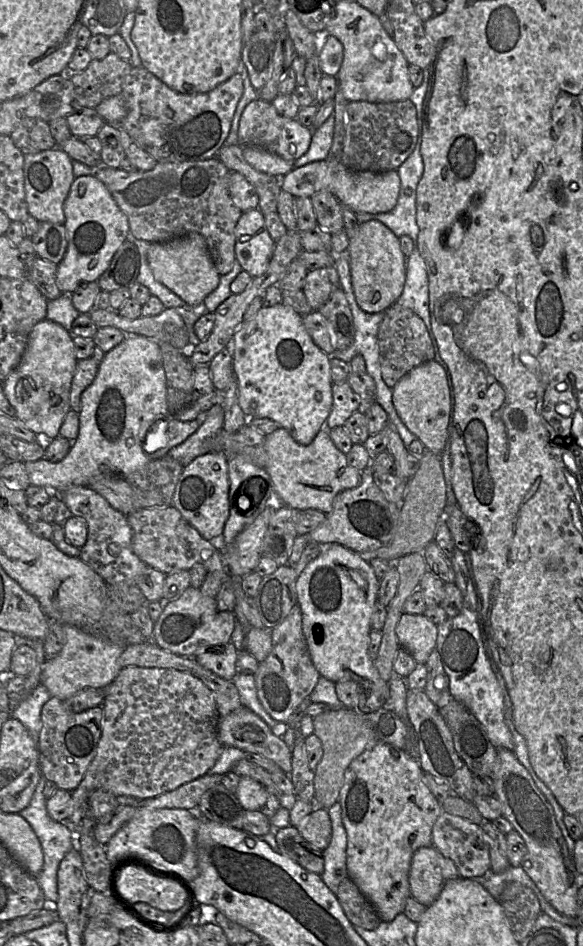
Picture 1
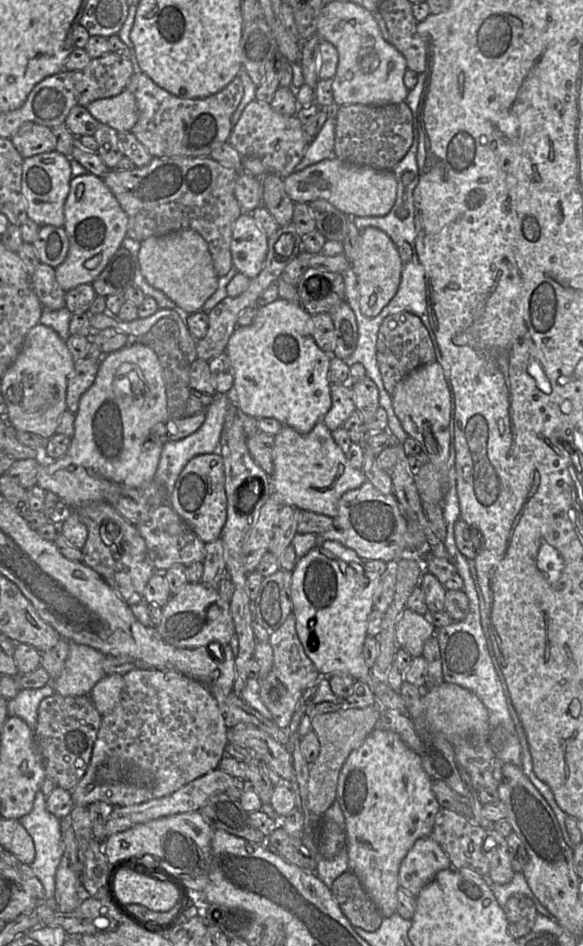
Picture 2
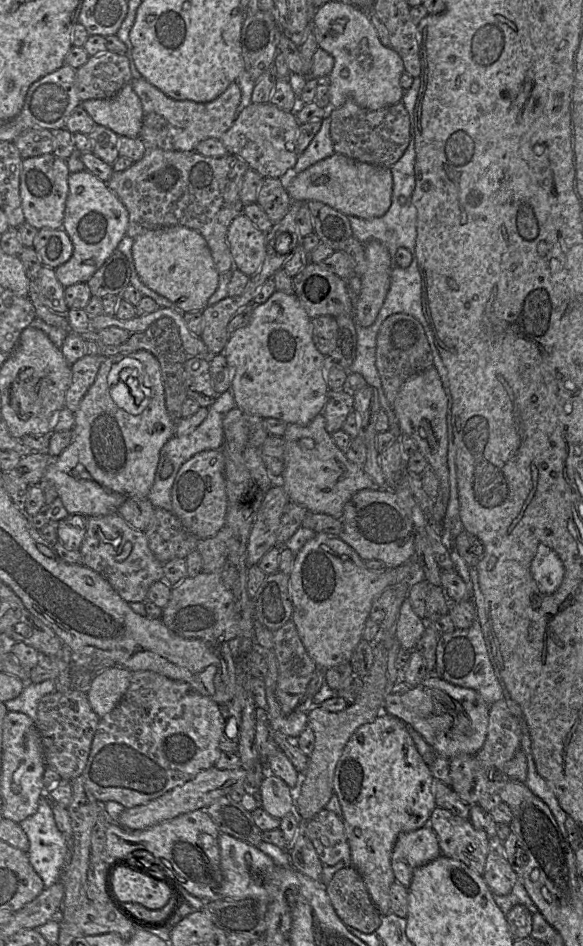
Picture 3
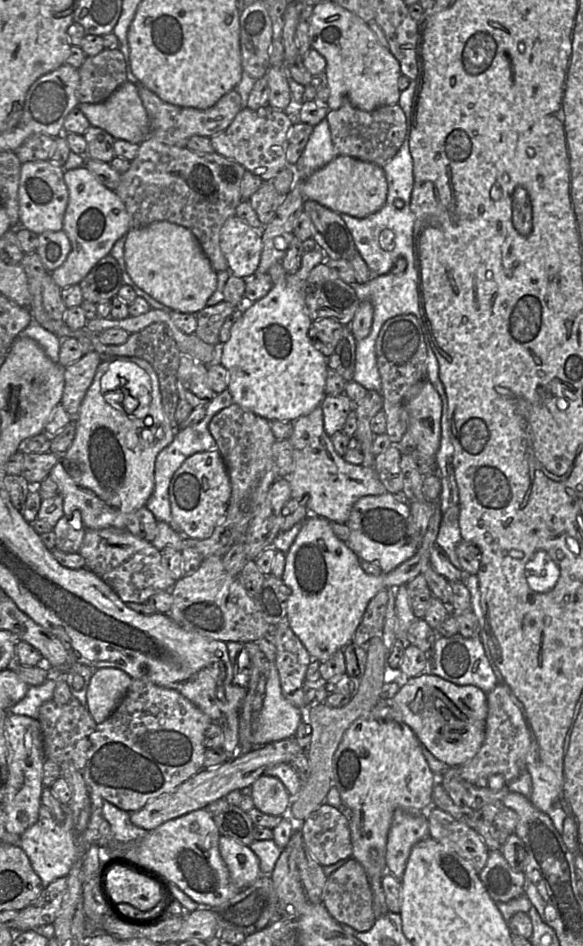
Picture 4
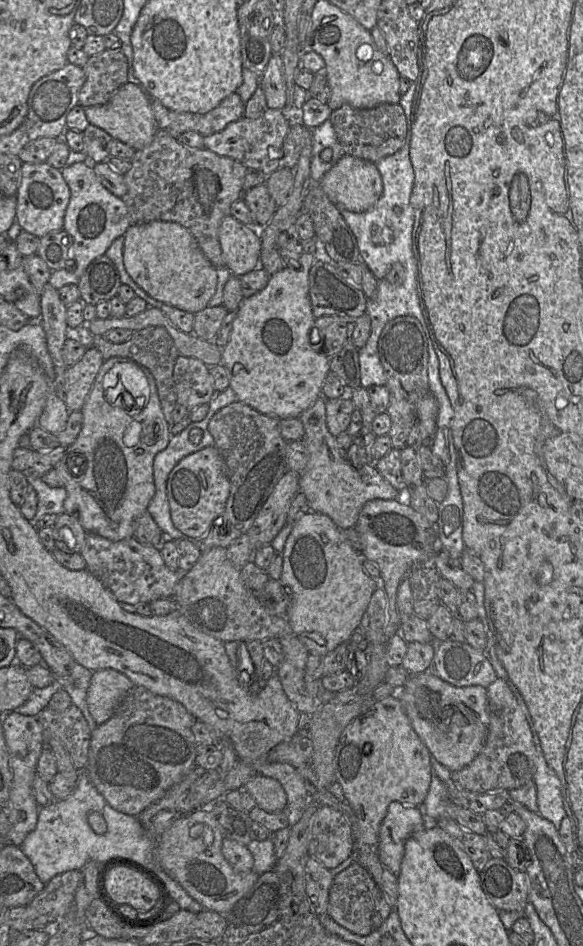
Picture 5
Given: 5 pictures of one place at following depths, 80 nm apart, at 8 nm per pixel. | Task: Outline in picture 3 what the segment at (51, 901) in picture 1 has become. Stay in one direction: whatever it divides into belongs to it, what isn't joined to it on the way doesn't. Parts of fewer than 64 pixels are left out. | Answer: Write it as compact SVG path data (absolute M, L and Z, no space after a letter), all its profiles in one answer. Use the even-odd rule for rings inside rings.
M47 796L40 798L36 813L19 824L29 840L27 851L29 862L42 879L45 889L49 888L61 879L64 867L70 860L70 850L65 836L57 828L52 812L52 803Z

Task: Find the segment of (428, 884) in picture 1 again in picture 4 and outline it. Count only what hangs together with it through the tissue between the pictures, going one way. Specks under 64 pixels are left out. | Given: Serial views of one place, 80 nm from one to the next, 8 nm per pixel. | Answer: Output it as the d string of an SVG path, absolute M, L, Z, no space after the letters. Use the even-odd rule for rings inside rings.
M394 810L386 844L387 872L401 880L412 847L428 837L428 820L422 814Z

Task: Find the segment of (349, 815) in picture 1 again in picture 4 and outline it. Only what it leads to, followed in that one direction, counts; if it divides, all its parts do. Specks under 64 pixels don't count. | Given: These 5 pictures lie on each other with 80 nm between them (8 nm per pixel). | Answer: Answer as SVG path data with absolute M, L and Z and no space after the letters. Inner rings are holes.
M381 700L370 711L368 715L355 720L344 732L342 740L334 754L334 787L337 788L340 794L342 805L348 808L351 812L349 828L353 849L352 857L362 865L367 874L368 881L369 876L380 876L380 878L383 878L386 873L389 873L387 872L385 858L386 844L394 810L396 810L397 808L401 808L413 814L423 814L426 810L432 807L432 792L436 781L437 776L431 771L423 755L422 744L416 737L415 733L411 730L411 728L403 721L401 714L391 705L390 701Z

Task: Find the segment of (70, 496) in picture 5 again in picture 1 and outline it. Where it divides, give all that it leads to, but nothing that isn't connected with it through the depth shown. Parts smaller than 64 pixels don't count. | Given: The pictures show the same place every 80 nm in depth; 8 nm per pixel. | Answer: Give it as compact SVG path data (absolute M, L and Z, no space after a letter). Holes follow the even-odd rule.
M138 334L126 335L119 345L105 353L94 381L81 395L79 433L72 441L66 457L59 462L50 462L44 457L37 461L25 462L31 485L43 486L53 493L61 493L71 486L88 486L89 480L97 475L126 478L150 462L151 459L144 450L146 435L158 420L169 416L166 374L161 349L156 341Z

